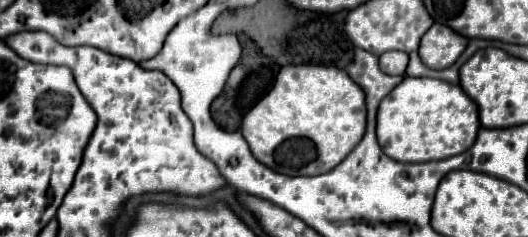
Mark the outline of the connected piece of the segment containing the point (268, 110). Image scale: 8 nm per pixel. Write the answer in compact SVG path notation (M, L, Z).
M283 66L269 94L241 122L251 154L287 176L315 176L333 170L363 138L367 122L363 90L341 68Z

